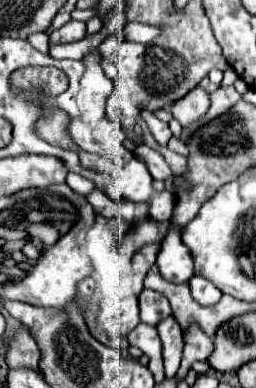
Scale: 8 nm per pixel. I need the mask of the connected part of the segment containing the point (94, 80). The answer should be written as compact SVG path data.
M86 54L82 58L82 62L86 62L86 74L80 80L80 88L84 92L82 114L90 124L96 124L106 116L106 100L112 94L112 82L102 72L98 60L98 54Z

